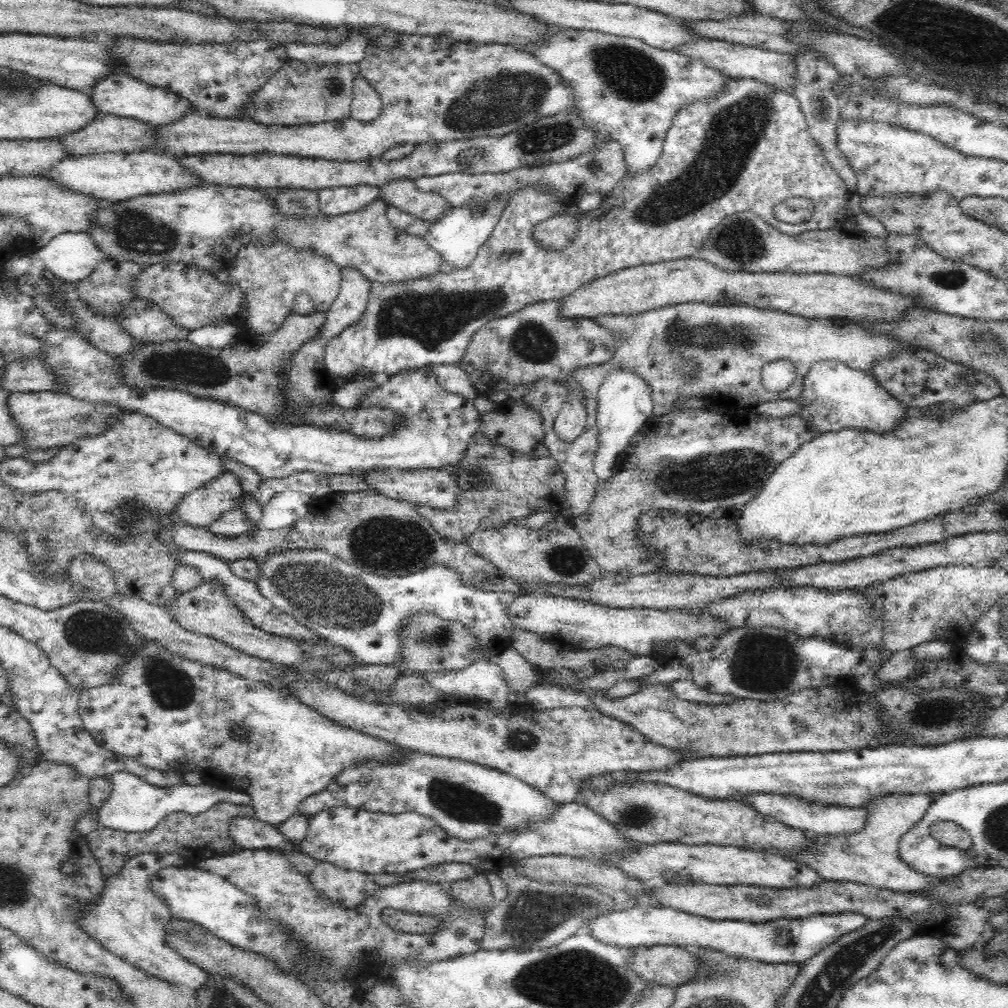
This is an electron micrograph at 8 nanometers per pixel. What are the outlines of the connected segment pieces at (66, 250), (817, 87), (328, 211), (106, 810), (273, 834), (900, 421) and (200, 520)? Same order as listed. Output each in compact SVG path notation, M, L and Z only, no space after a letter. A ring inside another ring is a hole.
M64 232L55 236L36 251L36 257L44 262L48 275L65 283L77 283L91 276L94 269L105 260L104 253L96 246L91 234L85 232Z
M813 51L806 54L798 54L794 56L798 63L798 71L796 73L795 85L793 86L794 97L799 100L802 112L807 120L808 131L812 134L812 138L816 140L819 147L823 149L824 156L828 162L836 169L840 178L847 184L848 190L856 192L857 180L856 173L852 167L848 166L848 161L844 159L844 155L840 155L840 149L836 146L837 141L837 124L838 118L841 116L841 111L838 109L838 96L832 91L832 82L838 78L840 74L832 67L830 62L824 58L819 58L817 54L811 54Z
M368 185L321 188L316 191L316 206L323 215L338 216L366 208L380 198L378 188Z
M117 772L107 777L112 780L113 790L109 800L98 810L98 822L102 827L118 831L146 832L156 828L156 825L171 812L185 812L196 816L214 804L226 800L244 805L252 802L250 796L244 792L230 788L217 788L205 781L199 785L188 785L182 782L160 788L127 772Z
M234 817L230 825L230 836L243 848L274 849L284 854L294 851L295 845L288 842L274 825L246 817Z
M823 360L813 364L799 398L806 398L808 404L798 415L808 424L813 424L820 432L858 429L858 431L889 433L899 429L910 417L908 414L911 412L898 399L888 394L871 374L852 370L837 360Z
M225 471L218 479L184 496L175 511L175 519L184 526L207 529L211 522L239 507L245 497L238 477Z

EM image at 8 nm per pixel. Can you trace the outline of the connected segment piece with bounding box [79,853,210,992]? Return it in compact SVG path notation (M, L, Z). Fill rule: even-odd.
M139 854L123 866L118 876L105 879L105 887L99 899L87 906L87 913L79 920L79 927L99 941L112 955L142 968L150 976L174 985L184 985L198 992L208 986L210 975L196 964L176 953L168 945L166 926L174 919L170 907L153 890L151 880L166 867L180 866L185 860L178 855Z

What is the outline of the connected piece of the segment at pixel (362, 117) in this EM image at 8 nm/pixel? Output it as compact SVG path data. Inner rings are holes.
M361 76L353 84L353 99L351 104L351 118L362 122L376 120L382 108L381 100L376 90Z

